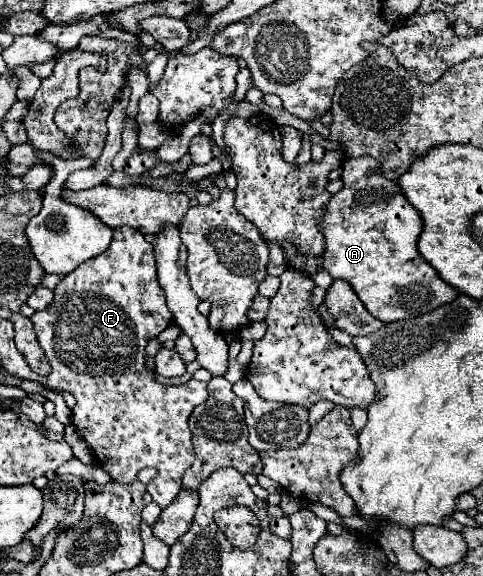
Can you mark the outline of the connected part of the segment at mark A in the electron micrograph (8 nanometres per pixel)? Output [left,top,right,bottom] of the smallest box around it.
[321,156,459,322]

